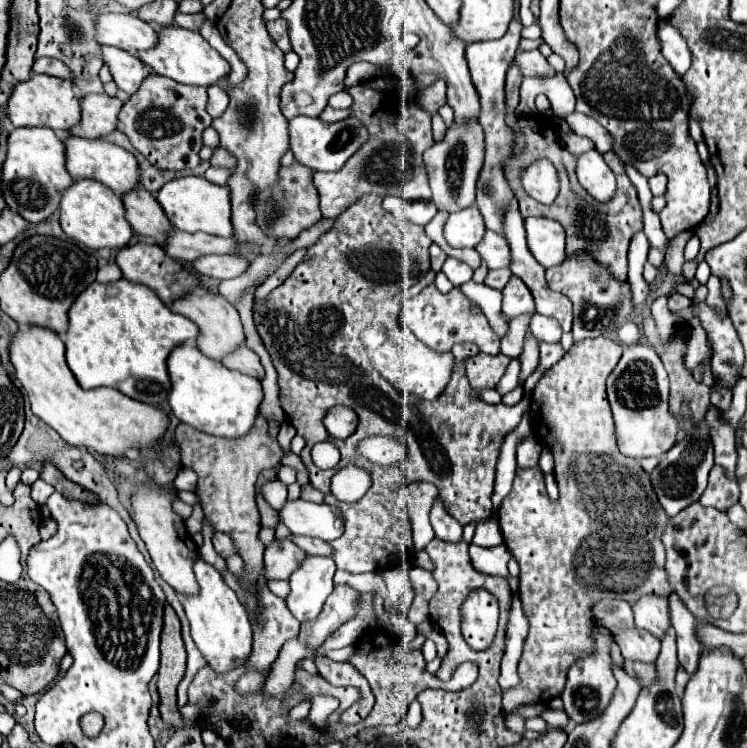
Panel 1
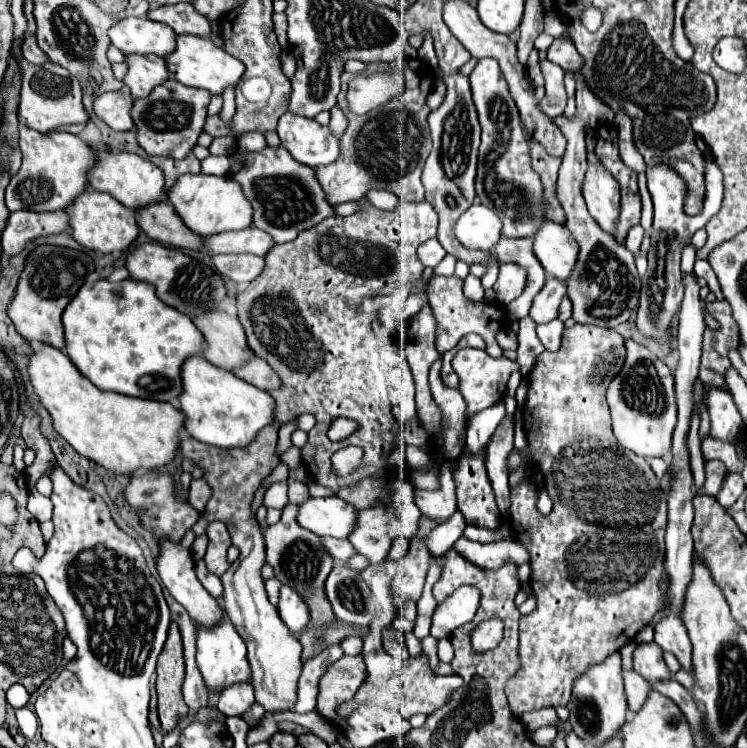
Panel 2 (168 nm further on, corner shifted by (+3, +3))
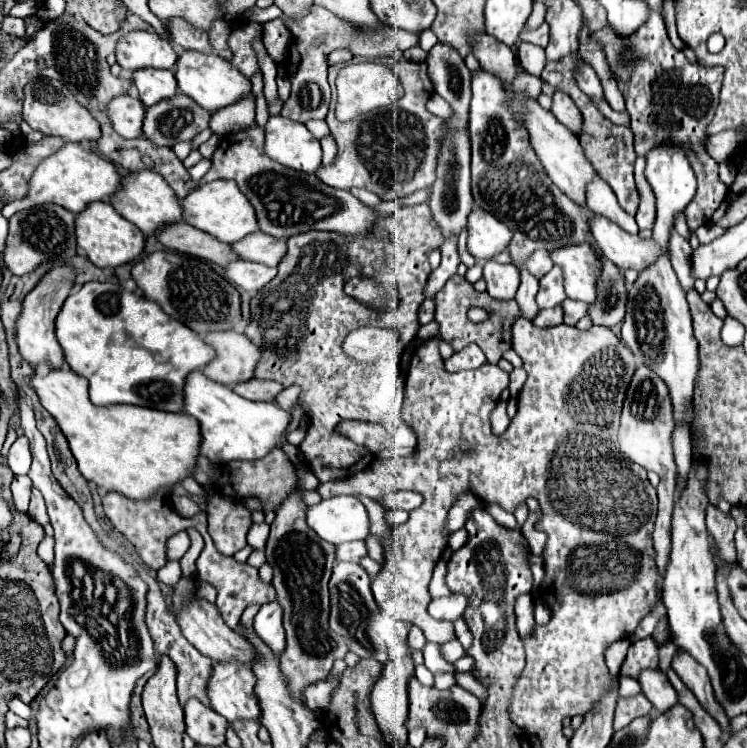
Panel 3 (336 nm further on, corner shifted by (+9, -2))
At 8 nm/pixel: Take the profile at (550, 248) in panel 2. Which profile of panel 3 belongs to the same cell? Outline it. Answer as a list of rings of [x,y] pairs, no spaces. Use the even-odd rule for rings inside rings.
[[[574,244],[556,248],[550,252],[554,266],[562,268],[564,274],[564,290],[572,300],[582,300],[586,304],[594,302],[596,276],[600,270],[600,262],[586,244]]]

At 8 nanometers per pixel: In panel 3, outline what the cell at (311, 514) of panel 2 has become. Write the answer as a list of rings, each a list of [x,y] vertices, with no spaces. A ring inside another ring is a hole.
[[[334,496],[308,506],[306,522],[320,538],[334,546],[364,540],[370,532],[368,512],[356,496]]]

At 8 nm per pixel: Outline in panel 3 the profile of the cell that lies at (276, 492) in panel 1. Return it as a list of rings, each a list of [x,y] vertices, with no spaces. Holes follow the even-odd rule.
[[[266,522],[262,524],[252,524],[250,532],[248,532],[248,544],[254,548],[254,550],[264,550],[264,544],[268,540],[268,530],[270,526]]]

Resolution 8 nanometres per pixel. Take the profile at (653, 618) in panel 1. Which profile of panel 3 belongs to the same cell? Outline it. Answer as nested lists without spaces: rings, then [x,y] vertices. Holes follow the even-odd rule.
[[[676,652],[672,658],[672,670],[694,692],[698,702],[720,722],[722,730],[726,732],[728,730],[728,718],[722,718],[722,710],[718,710],[718,702],[714,702],[706,668],[700,666],[698,662],[694,662],[694,658],[690,658],[690,654]]]

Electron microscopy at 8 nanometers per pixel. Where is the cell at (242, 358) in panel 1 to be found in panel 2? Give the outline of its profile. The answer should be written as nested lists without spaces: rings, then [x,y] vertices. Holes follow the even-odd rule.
[[[256,355],[246,365],[234,369],[234,375],[240,377],[242,381],[248,381],[250,385],[254,385],[262,391],[274,391],[280,387],[280,377],[276,377],[272,367]]]

